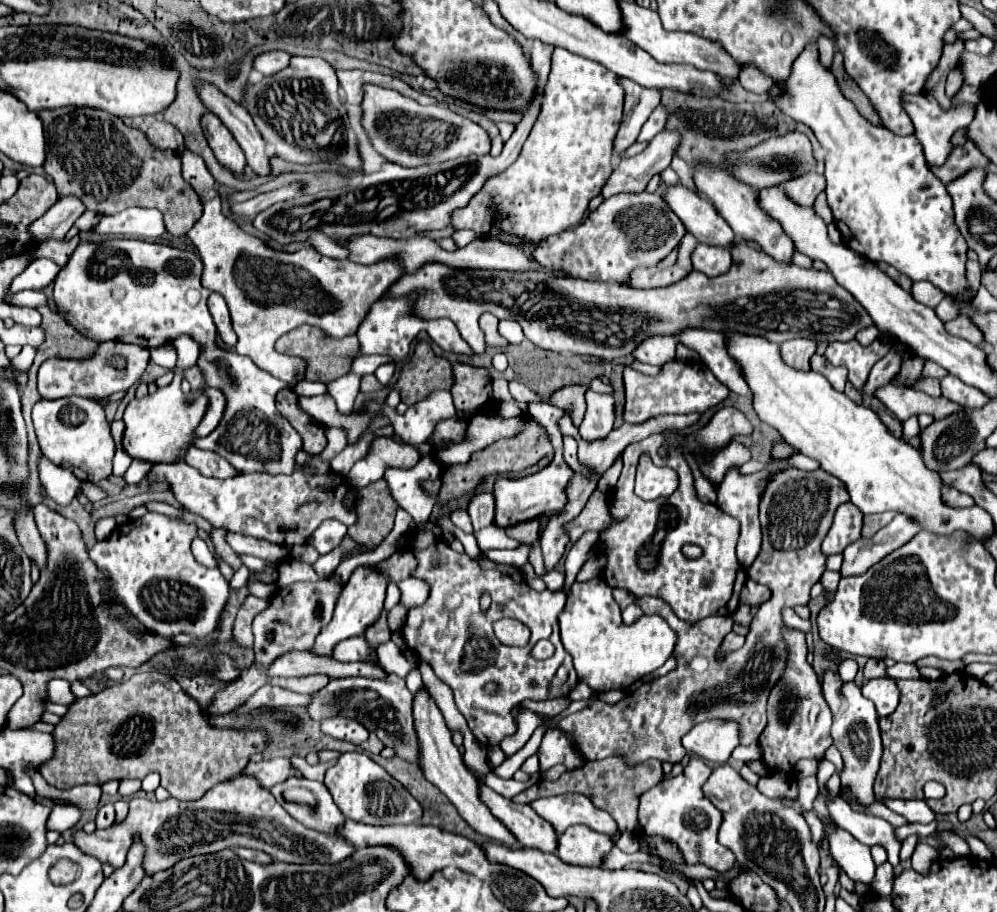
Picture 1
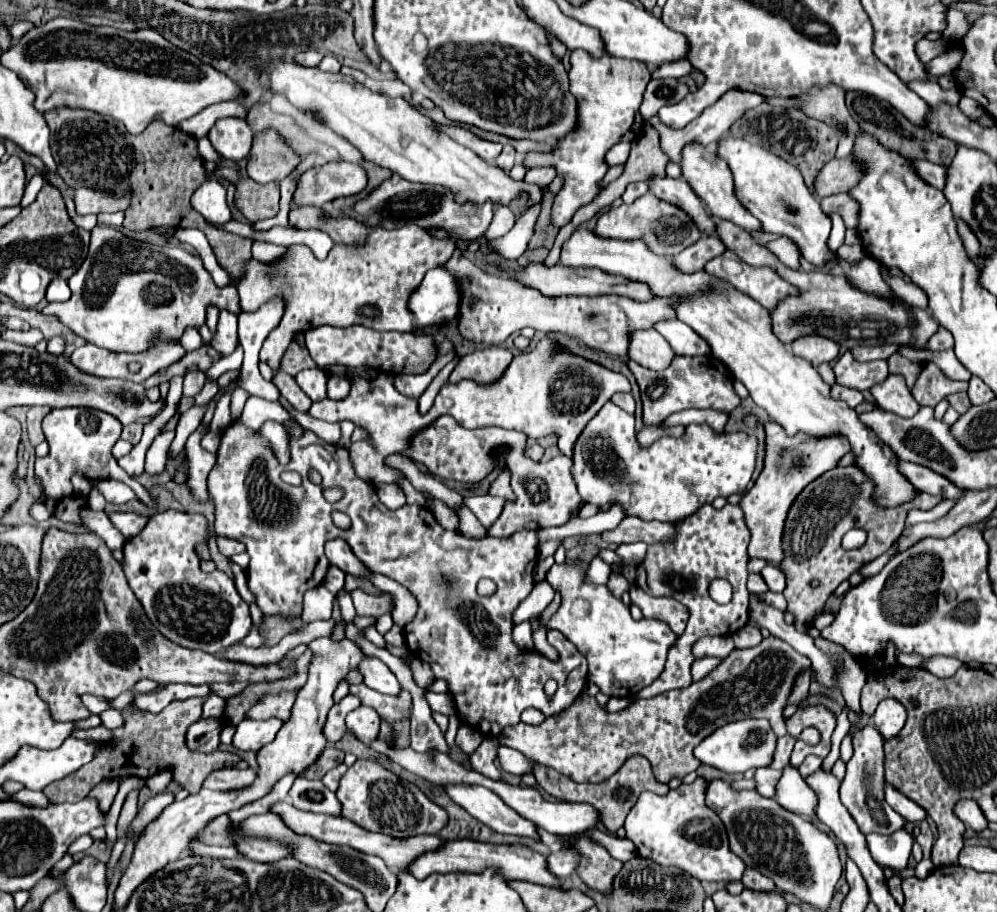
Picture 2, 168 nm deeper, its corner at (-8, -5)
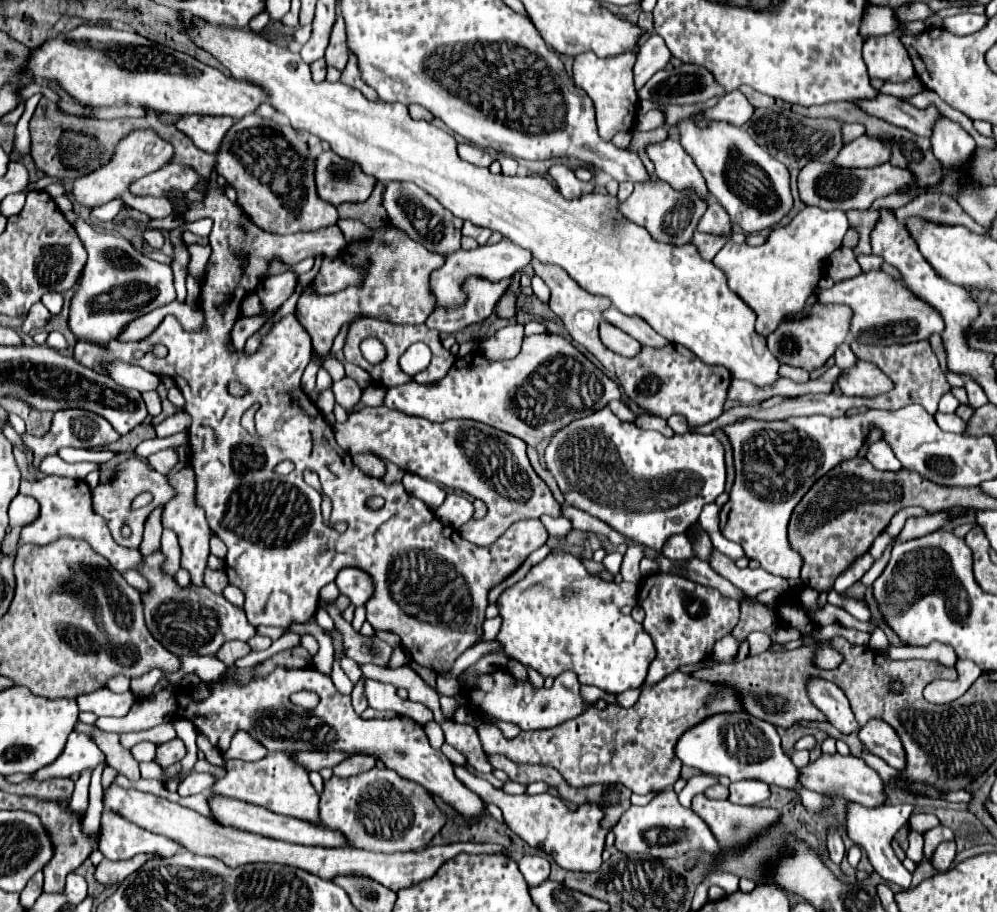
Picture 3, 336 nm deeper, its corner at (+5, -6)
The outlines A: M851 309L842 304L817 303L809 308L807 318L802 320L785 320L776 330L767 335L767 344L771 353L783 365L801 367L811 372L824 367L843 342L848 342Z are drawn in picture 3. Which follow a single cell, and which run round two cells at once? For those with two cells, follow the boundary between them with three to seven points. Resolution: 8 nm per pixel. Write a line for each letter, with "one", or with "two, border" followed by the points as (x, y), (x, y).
A: one

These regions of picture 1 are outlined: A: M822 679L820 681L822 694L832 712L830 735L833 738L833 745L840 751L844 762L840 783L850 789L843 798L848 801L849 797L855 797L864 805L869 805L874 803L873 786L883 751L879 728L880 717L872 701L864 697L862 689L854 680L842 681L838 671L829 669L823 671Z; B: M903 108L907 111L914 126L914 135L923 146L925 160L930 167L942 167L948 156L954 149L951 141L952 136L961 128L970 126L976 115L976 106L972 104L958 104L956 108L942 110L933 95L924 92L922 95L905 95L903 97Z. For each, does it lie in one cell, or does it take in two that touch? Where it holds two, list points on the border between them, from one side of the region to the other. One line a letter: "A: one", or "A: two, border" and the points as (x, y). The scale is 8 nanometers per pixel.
A: one
B: one

